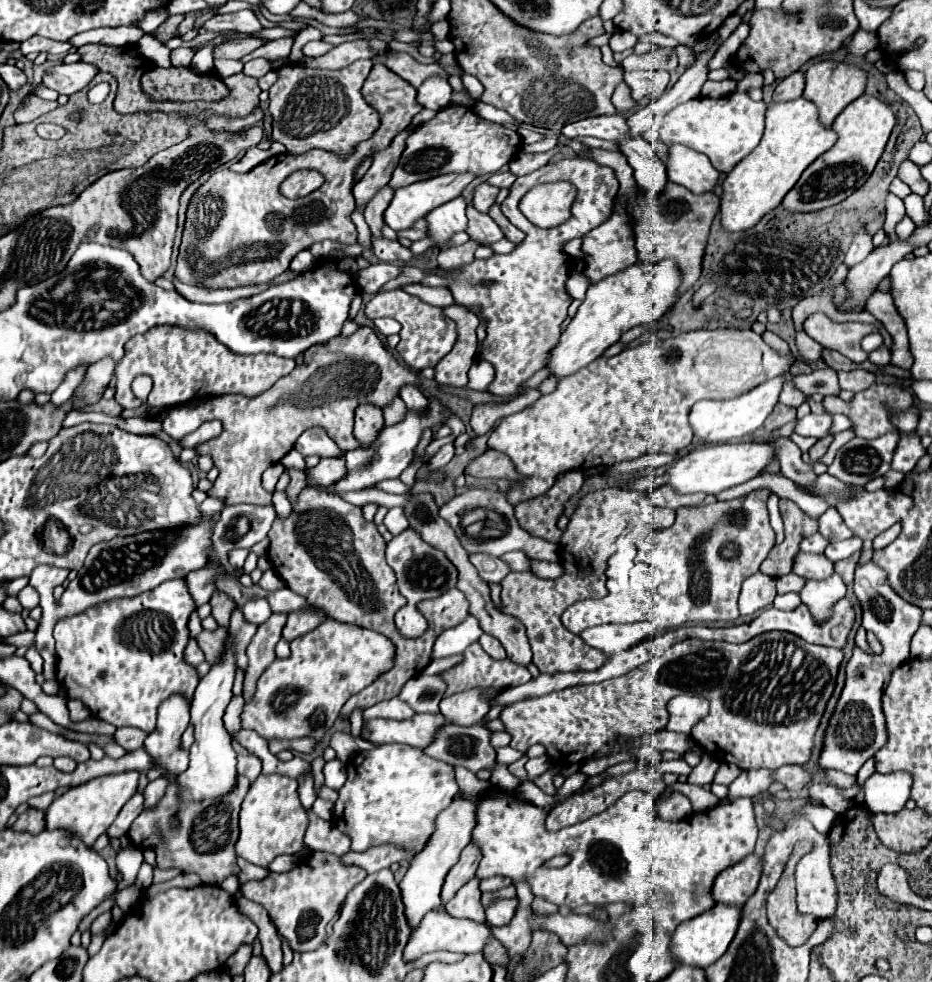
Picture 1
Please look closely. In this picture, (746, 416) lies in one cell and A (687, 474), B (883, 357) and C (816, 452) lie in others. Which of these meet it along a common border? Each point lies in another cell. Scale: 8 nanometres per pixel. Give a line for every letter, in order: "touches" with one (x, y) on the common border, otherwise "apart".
A: touches (725, 442)
B: apart
C: apart

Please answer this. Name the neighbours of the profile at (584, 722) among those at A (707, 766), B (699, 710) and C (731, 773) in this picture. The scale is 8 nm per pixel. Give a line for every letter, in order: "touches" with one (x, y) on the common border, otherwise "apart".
A: touches (712, 756)
B: touches (691, 695)
C: touches (733, 763)

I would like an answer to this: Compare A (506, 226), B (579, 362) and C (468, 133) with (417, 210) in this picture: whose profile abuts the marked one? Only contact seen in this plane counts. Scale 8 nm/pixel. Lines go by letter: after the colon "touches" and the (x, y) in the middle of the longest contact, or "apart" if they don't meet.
A: apart
B: apart
C: touches (435, 175)

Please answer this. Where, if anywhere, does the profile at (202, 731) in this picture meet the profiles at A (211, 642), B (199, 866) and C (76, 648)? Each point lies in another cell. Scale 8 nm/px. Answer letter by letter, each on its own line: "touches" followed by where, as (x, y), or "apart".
A: touches (222, 649)
B: touches (205, 798)
C: touches (194, 689)

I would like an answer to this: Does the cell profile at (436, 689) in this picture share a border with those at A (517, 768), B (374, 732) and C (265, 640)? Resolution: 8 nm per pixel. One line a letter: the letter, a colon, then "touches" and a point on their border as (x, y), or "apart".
A: apart
B: touches (428, 712)
C: apart

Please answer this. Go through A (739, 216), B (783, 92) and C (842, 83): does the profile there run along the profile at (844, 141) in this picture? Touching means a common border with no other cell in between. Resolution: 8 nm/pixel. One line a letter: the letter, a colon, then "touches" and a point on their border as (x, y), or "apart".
A: touches (811, 163)
B: apart
C: touches (845, 107)

